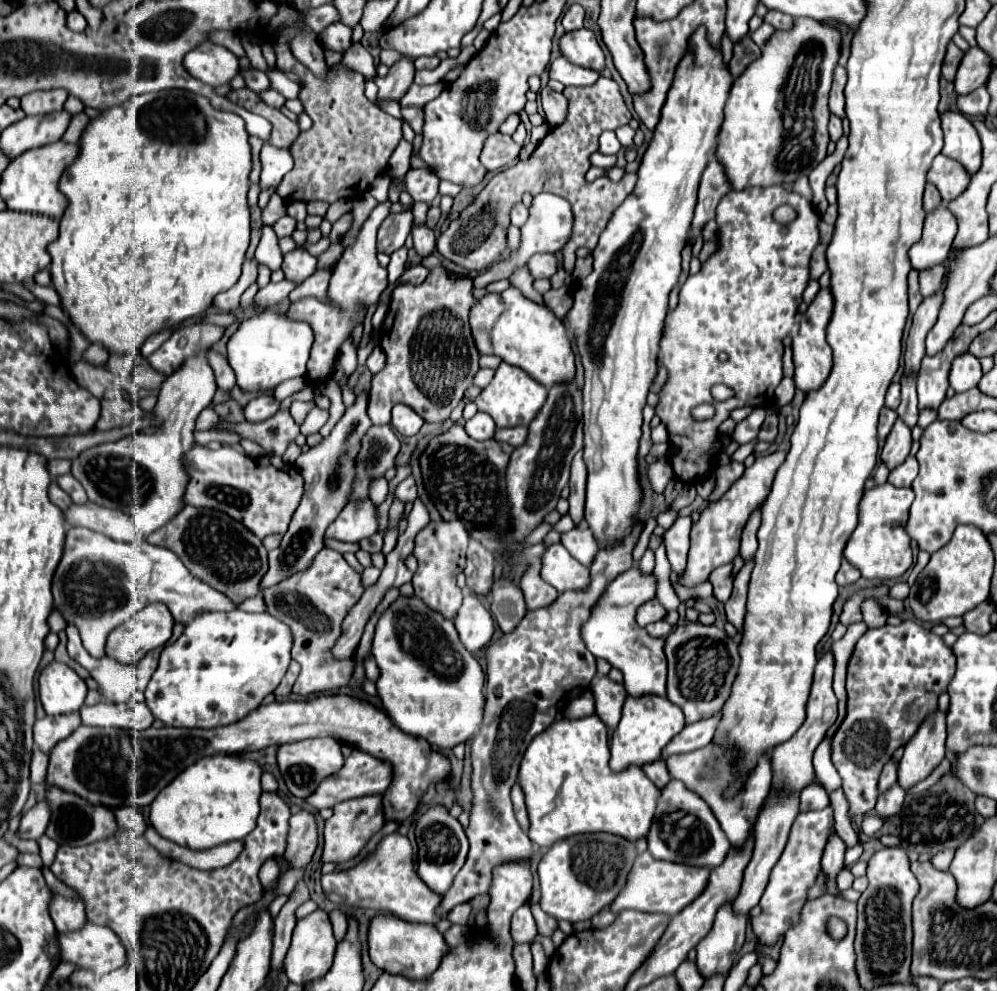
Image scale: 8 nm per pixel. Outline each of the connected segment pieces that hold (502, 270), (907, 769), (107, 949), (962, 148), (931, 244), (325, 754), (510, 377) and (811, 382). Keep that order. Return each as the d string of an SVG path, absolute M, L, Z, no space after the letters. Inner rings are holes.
M537 194L537 196L533 196L531 208L529 208L529 218L521 226L521 246L517 250L511 250L507 258L495 262L485 272L477 274L473 278L475 286L485 288L487 284L491 284L495 280L509 278L517 268L521 268L537 252L559 252L559 248L563 248L563 244L569 240L569 236L571 236L571 206L567 204L567 200L563 200L555 194Z
M937 708L905 744L905 754L899 762L899 784L905 790L925 780L941 764L945 758L945 738L945 712Z
M85 924L79 932L59 934L61 958L75 962L79 968L89 968L95 974L107 974L127 962L125 948L111 928Z
M959 112L941 114L941 126L945 132L945 146L941 154L961 162L969 174L975 174L981 168L981 140L965 116Z
M941 204L939 208L925 212L923 236L909 248L911 266L919 270L943 264L951 250L955 234L957 234L957 220L947 208L947 204Z
M309 738L309 740L299 740L293 744L283 744L279 746L277 762L279 762L279 770L285 778L289 792L297 798L311 796L325 778L339 772L345 764L341 744L333 738Z
M501 362L495 378L475 398L475 404L477 404L479 412L485 412L485 414L493 416L497 428L513 428L513 426L529 426L531 420L543 408L545 400L547 400L547 388L545 386L539 386L525 370L521 370L513 364Z
M821 288L819 294L815 296L815 300L809 304L807 312L801 318L799 324L799 332L793 336L793 362L795 362L795 386L799 390L813 392L819 390L819 386L823 386L823 382L827 380L831 366L833 366L833 356L831 356L831 346L827 344L825 338L825 330L827 324L831 320L833 314L833 294L831 288Z

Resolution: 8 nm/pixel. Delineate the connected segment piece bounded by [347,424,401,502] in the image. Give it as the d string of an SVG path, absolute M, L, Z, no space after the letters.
M389 424L371 426L363 436L361 450L355 458L355 480L347 502L369 500L369 488L373 480L385 476L389 468L395 466L401 442Z

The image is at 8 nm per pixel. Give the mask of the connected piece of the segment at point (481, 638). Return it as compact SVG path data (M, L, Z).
M465 590L463 594L463 606L455 616L455 628L469 652L485 648L493 636L493 618L489 610L469 590Z

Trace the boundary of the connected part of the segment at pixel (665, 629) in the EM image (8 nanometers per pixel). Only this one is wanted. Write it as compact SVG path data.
M659 620L659 622L653 622L653 624L649 624L645 630L651 634L651 636L667 636L669 632L671 632L671 624L669 622L665 622L665 620Z

